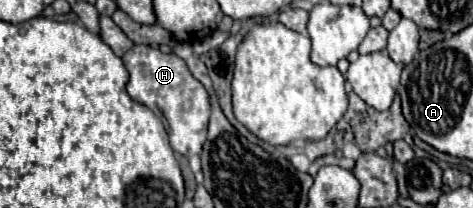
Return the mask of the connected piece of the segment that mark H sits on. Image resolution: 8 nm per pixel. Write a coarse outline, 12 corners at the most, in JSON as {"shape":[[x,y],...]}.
{"shape":[[174,52],[122,56],[128,94],[164,124],[174,152],[202,152],[210,94]]}

